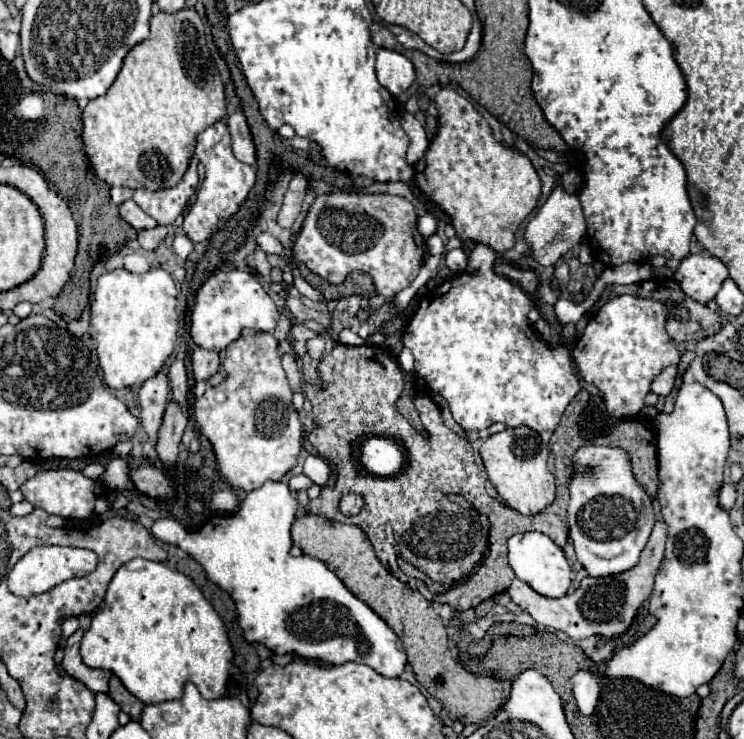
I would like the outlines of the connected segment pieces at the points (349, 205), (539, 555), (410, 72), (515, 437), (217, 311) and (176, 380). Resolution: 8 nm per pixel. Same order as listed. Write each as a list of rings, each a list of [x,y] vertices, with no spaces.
[[[321,194],[309,206],[293,244],[293,256],[333,286],[359,270],[371,274],[377,294],[395,296],[419,274],[425,239],[417,229],[415,206],[391,194]]]
[[[525,532],[525,534],[511,536],[509,538],[509,564],[519,580],[527,582],[535,592],[543,596],[549,596],[549,598],[565,596],[565,592],[571,586],[571,566],[567,564],[563,550],[541,532]]]
[[[377,50],[377,64],[375,64],[377,80],[385,86],[393,96],[403,94],[415,80],[413,64],[395,50]]]
[[[507,428],[493,434],[479,448],[479,454],[493,488],[513,510],[521,514],[537,514],[555,500],[555,476],[547,466],[549,448],[531,428]]]
[[[241,270],[211,274],[197,292],[197,304],[191,316],[191,338],[207,350],[225,350],[241,336],[243,328],[271,332],[279,324],[279,310],[257,278]]]
[[[175,360],[169,366],[169,384],[171,384],[173,400],[177,400],[185,410],[187,408],[187,372],[185,372],[183,360]]]

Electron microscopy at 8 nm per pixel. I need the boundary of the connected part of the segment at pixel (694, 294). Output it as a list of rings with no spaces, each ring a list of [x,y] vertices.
[[[691,254],[683,258],[675,272],[675,280],[679,282],[683,292],[701,304],[713,300],[723,280],[727,278],[727,266],[719,258],[709,254]]]

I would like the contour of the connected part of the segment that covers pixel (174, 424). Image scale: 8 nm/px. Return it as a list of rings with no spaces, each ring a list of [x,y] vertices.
[[[171,400],[163,416],[163,426],[159,430],[159,442],[155,446],[159,458],[169,468],[177,460],[177,448],[179,448],[179,442],[187,424],[189,424],[189,414],[185,414],[181,406]]]

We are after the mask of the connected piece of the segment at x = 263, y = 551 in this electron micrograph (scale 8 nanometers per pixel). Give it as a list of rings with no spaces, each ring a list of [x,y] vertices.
[[[267,482],[261,488],[249,492],[239,510],[231,516],[214,516],[196,531],[188,530],[173,518],[155,520],[151,532],[165,544],[177,544],[189,556],[193,556],[207,572],[207,578],[221,590],[229,592],[237,608],[237,622],[243,628],[247,642],[265,644],[277,654],[297,652],[309,660],[323,660],[325,664],[357,662],[371,666],[375,672],[387,678],[399,678],[407,666],[407,658],[401,640],[395,632],[357,596],[353,596],[345,584],[327,568],[325,562],[307,554],[295,558],[289,554],[291,524],[295,520],[297,500],[283,482]]]

